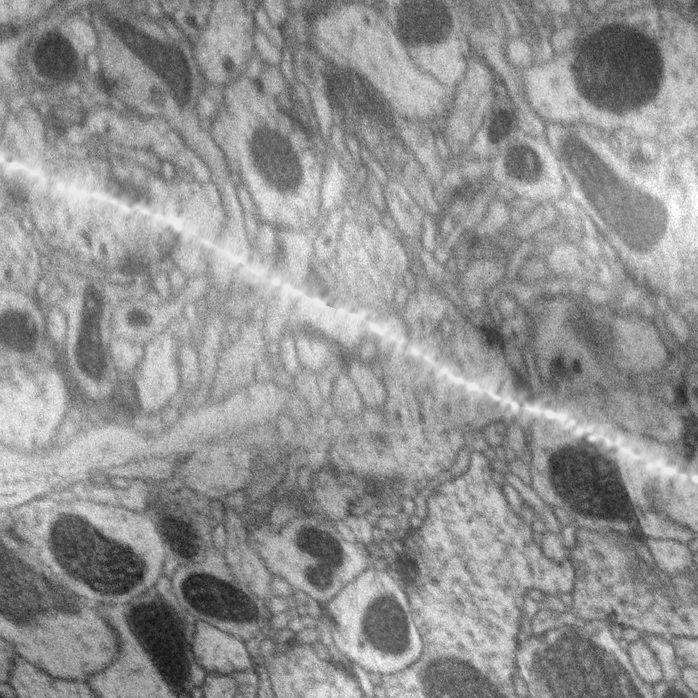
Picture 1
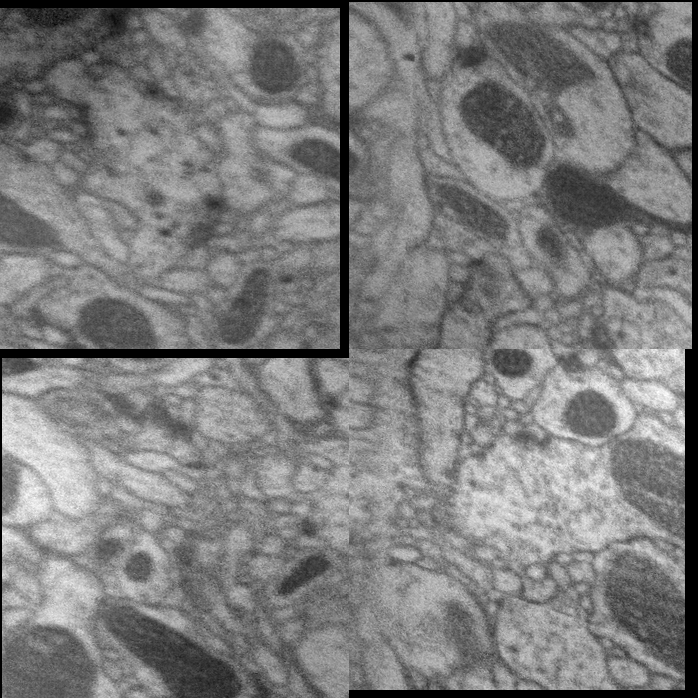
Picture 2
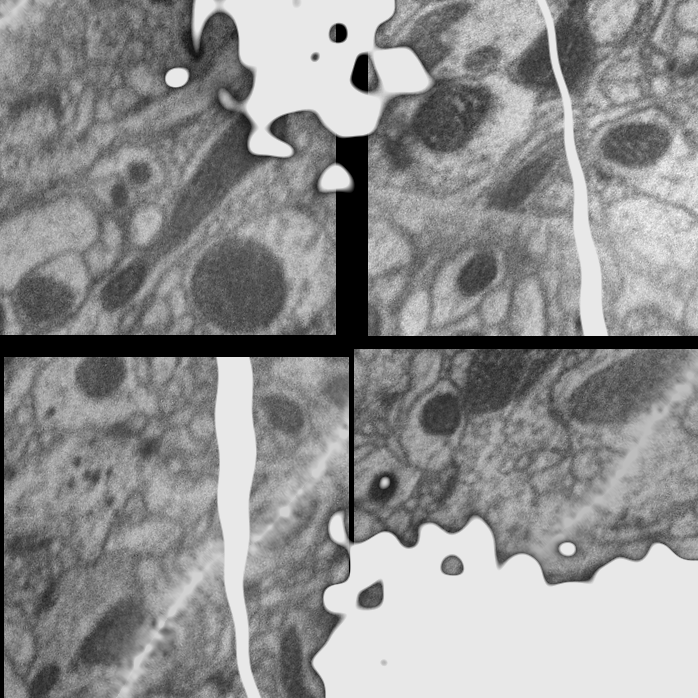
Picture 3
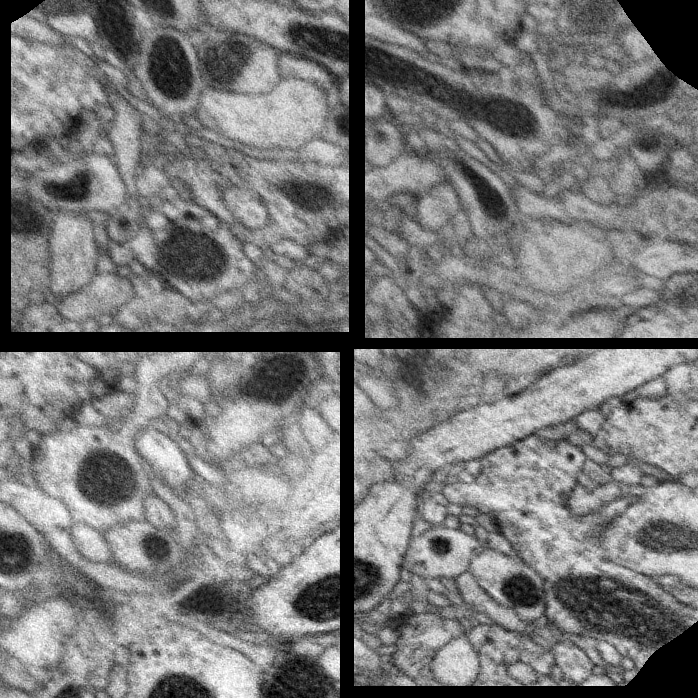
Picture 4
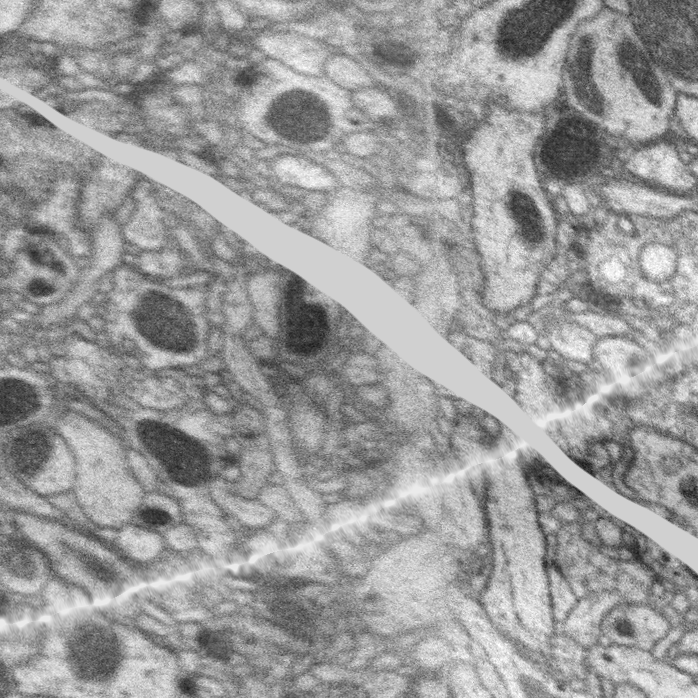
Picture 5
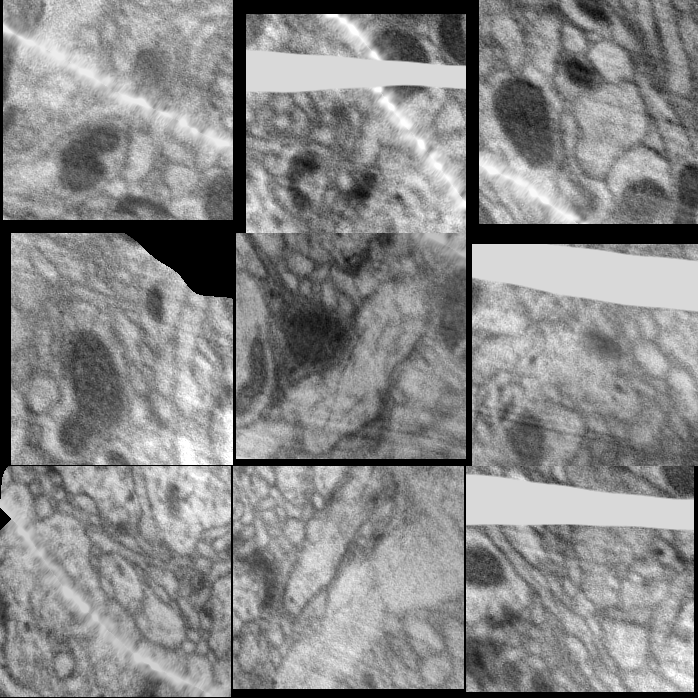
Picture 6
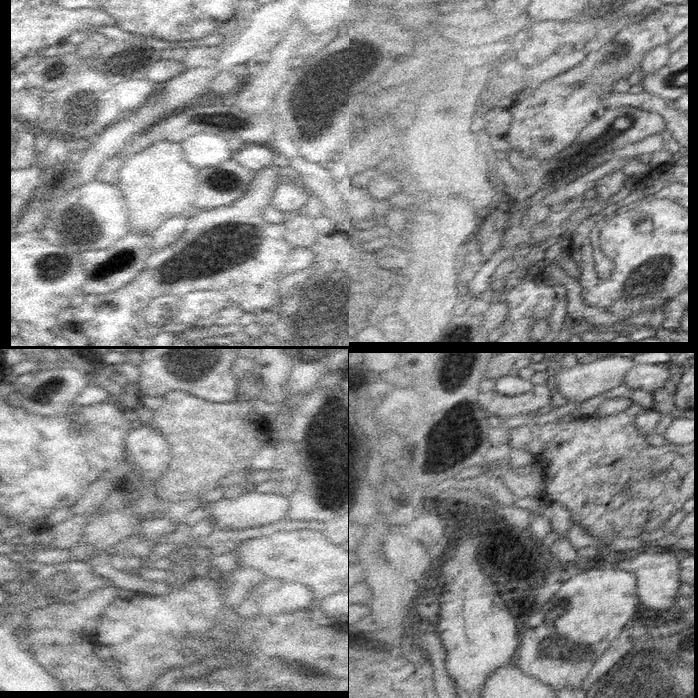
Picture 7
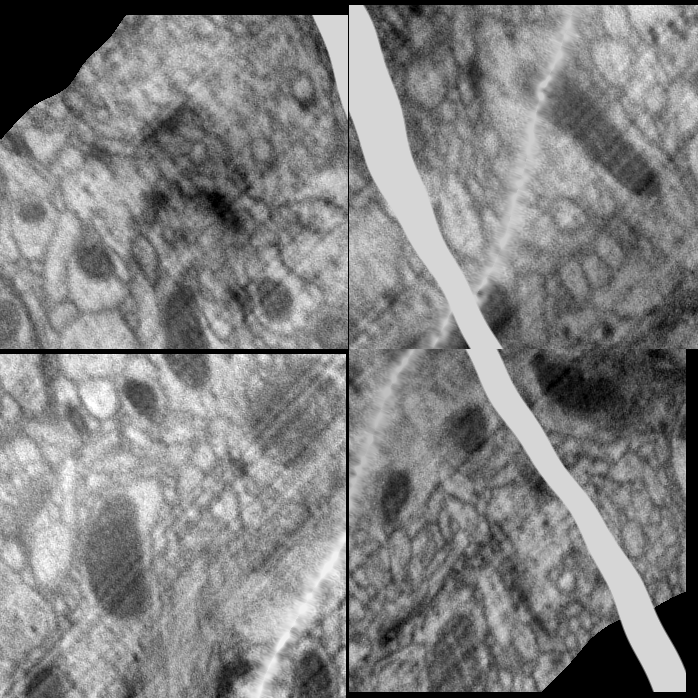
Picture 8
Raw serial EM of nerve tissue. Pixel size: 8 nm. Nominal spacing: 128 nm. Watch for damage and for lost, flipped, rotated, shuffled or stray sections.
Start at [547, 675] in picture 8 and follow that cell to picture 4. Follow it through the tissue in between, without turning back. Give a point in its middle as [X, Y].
[577, 668]

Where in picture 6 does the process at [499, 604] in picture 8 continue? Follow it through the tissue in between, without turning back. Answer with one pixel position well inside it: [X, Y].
[159, 620]

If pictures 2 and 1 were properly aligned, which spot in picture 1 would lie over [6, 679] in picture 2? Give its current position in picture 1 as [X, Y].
[622, 28]

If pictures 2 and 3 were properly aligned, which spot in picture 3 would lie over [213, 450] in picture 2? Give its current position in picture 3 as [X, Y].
[36, 87]

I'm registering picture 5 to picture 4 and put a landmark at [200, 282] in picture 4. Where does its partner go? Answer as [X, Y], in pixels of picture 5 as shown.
[184, 308]

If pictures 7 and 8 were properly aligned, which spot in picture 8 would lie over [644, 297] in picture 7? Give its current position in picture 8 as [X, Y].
[464, 673]

